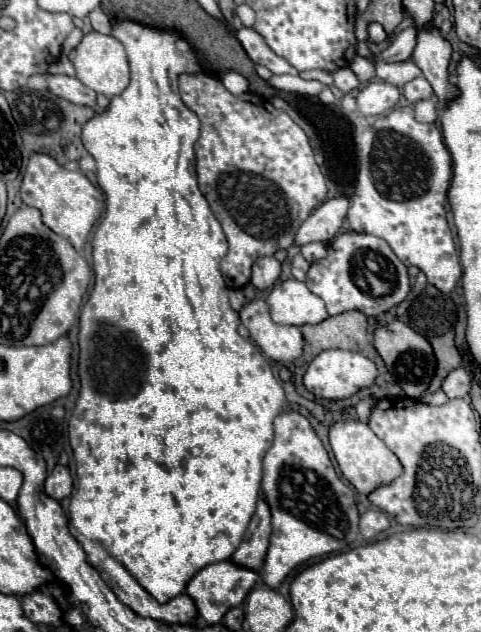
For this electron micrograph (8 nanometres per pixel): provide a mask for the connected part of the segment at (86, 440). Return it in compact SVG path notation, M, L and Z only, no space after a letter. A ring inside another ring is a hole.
M115 24L113 26L113 36L125 46L127 50L127 56L129 56L129 66L131 66L131 82L129 86L119 94L119 96L113 96L111 98L111 104L105 112L97 114L93 120L89 120L89 124L85 124L83 128L83 146L87 148L87 152L95 158L97 162L97 182L101 186L101 190L105 192L107 196L107 206L105 206L105 216L101 218L95 234L93 234L93 270L95 270L95 286L93 286L93 292L89 294L83 310L81 310L81 320L79 320L79 346L81 346L81 354L79 354L79 378L81 378L81 394L77 398L77 404L73 410L73 416L69 420L69 442L71 442L71 448L73 451L74 460L76 462L76 477L77 477L77 492L71 496L71 504L68 507L69 515L69 529L70 533L78 540L82 538L89 538L89 540L97 540L105 546L105 550L115 558L119 560L129 572L131 576L159 602L159 604L165 604L169 602L171 598L179 596L181 592L185 592L189 580L201 570L205 568L207 564L215 564L215 562L223 562L223 560L229 560L231 554L237 550L237 546L241 544L243 540L243 534L247 530L247 524L255 512L255 506L257 506L257 498L259 498L259 490L261 490L261 464L263 464L263 456L265 452L271 448L273 444L273 420L275 416L283 410L285 406L285 392L281 388L281 384L275 380L267 360L263 358L261 350L251 344L249 340L241 338L239 332L237 332L237 326L239 326L239 314L229 306L229 298L227 298L227 286L225 286L225 280L221 276L221 270L219 270L219 262L223 260L223 256L227 254L227 240L223 238L223 230L221 230L221 224L217 222L217 218L213 216L211 208L209 208L209 202L203 198L203 194L199 192L197 188L197 172L195 172L195 152L193 152L193 144L197 142L199 138L199 128L201 128L201 122L199 118L189 112L189 108L185 108L181 96L179 96L179 88L177 88L177 76L181 72L199 72L199 64L197 64L197 58L193 56L193 50L189 48L189 44L185 44L185 40L177 40L177 36L169 36L169 32L153 32L153 28L141 28L141 24Z

